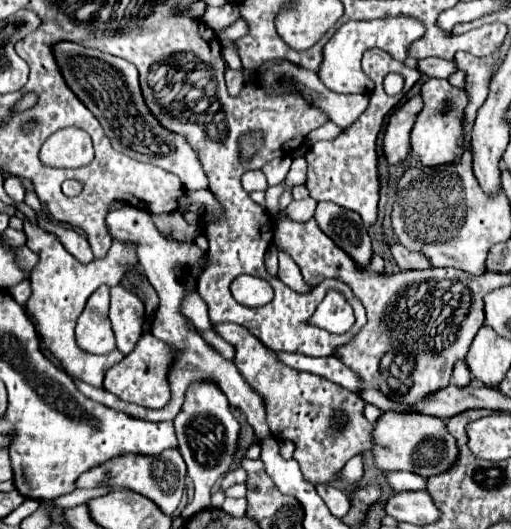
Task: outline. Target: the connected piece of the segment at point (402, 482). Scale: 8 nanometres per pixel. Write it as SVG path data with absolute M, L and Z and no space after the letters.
M387 471L385 473L387 483L395 491L425 491L427 479L415 475L415 473L403 473L403 471Z

